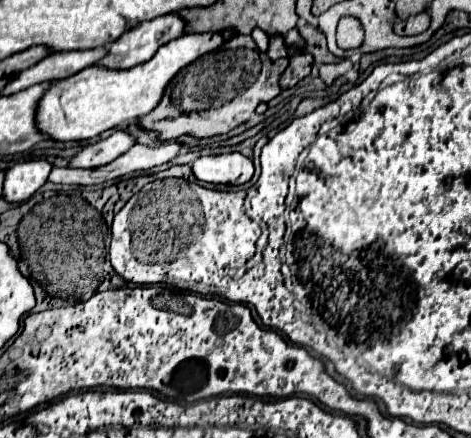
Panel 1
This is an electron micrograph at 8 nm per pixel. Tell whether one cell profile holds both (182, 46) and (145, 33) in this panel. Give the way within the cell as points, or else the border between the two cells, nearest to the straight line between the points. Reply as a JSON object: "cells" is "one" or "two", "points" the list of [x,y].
{"cells":"two","points":[[128,69],[150,61],[153,55],[165,43],[173,41],[173,39],[177,39],[177,37],[181,37],[184,34]]}

